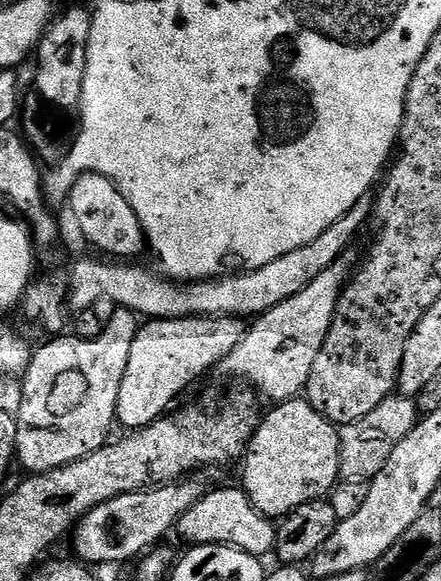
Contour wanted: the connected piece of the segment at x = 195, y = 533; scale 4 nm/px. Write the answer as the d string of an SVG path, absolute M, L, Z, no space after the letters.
M243 488L236 489L216 489L205 492L202 499L198 499L198 503L194 503L194 507L190 507L190 511L186 511L186 515L182 515L178 526L178 533L188 540L189 546L193 545L233 545L235 549L246 551L250 555L261 559L267 558L267 553L271 554L276 548L276 530L277 522L273 518L262 515L250 503L247 494Z

